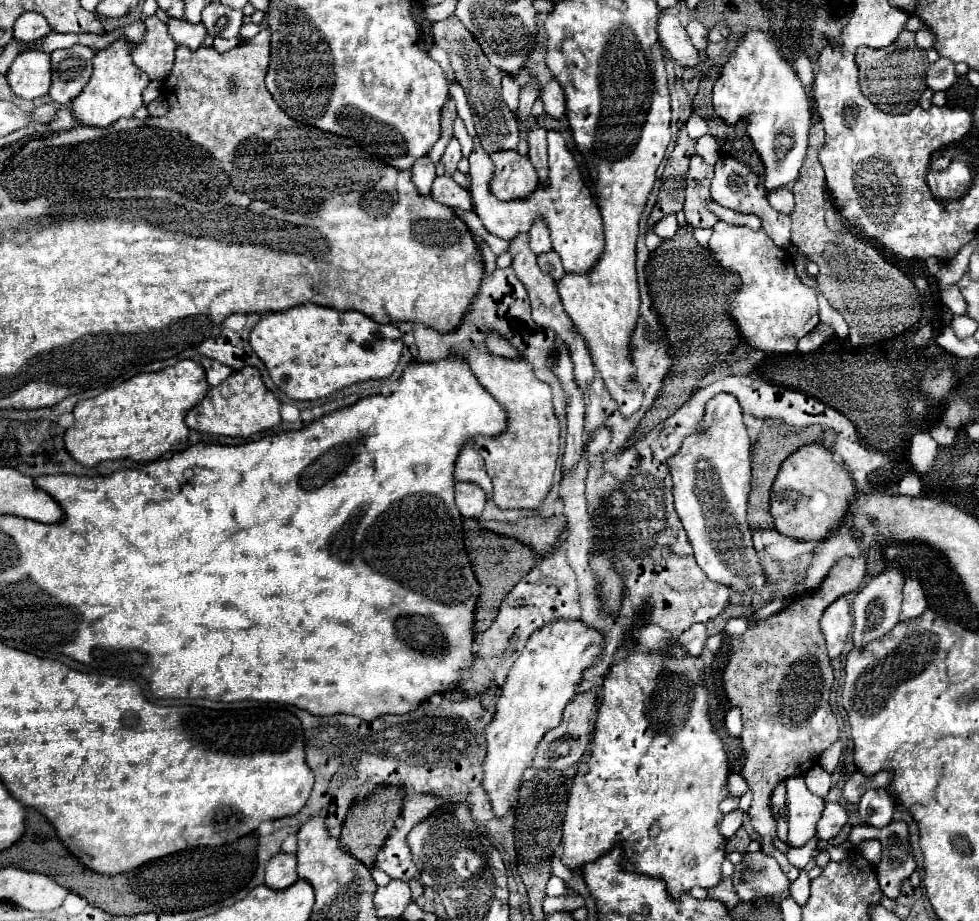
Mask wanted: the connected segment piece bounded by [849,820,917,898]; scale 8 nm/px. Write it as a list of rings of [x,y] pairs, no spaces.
[[[903,820],[891,822],[885,828],[875,826],[855,826],[851,830],[849,840],[859,844],[863,840],[879,840],[883,846],[881,862],[877,864],[877,878],[881,890],[889,898],[897,898],[901,890],[901,882],[911,876],[917,868],[913,848],[909,844],[909,828]]]

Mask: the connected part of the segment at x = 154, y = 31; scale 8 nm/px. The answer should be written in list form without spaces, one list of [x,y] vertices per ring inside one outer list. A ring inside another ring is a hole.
[[[156,16],[147,18],[144,25],[147,38],[135,48],[135,64],[147,72],[149,78],[167,78],[175,60],[175,44],[165,24]]]

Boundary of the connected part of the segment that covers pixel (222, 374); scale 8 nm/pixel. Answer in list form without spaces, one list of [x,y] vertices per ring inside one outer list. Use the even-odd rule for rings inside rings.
[[[201,358],[201,366],[205,368],[207,382],[211,386],[219,386],[223,380],[227,380],[233,374],[231,368],[227,368],[225,364],[219,364],[217,360],[211,360],[211,358]]]

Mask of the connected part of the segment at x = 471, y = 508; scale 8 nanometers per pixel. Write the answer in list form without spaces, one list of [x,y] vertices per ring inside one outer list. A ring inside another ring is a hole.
[[[463,482],[455,484],[455,504],[457,504],[461,516],[465,516],[465,518],[479,518],[485,502],[487,500],[485,500],[483,490],[479,486],[463,484]]]

